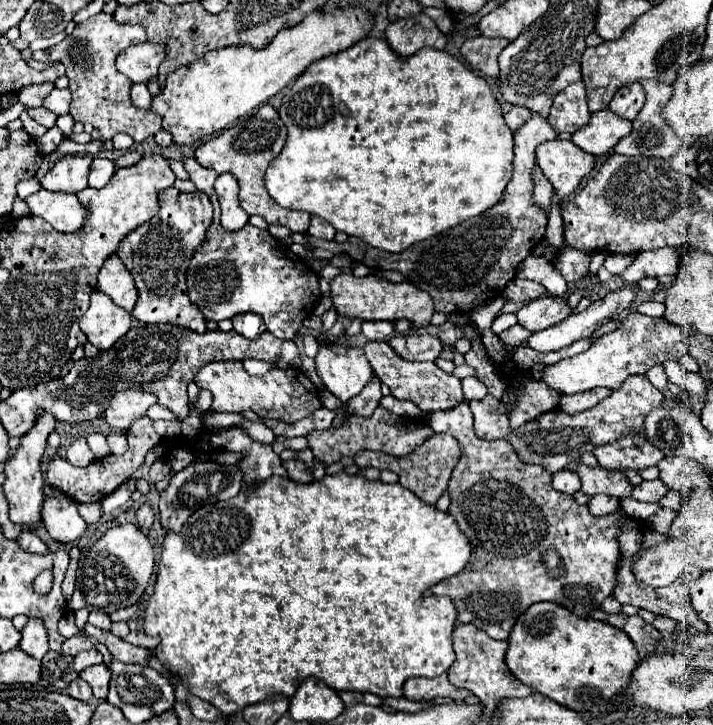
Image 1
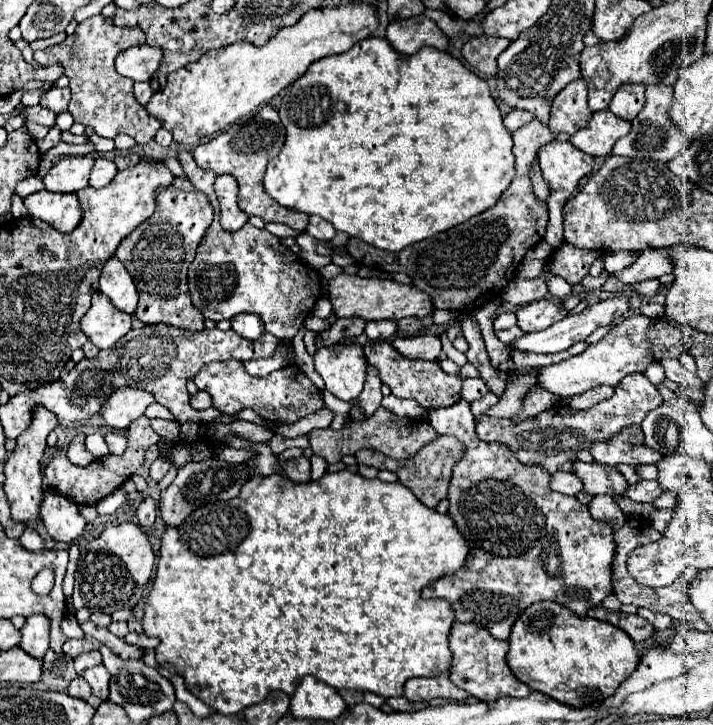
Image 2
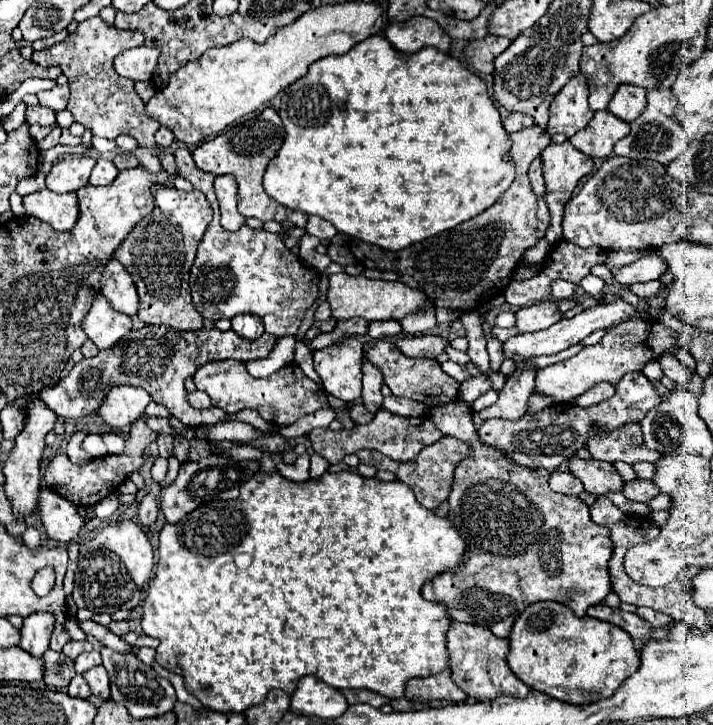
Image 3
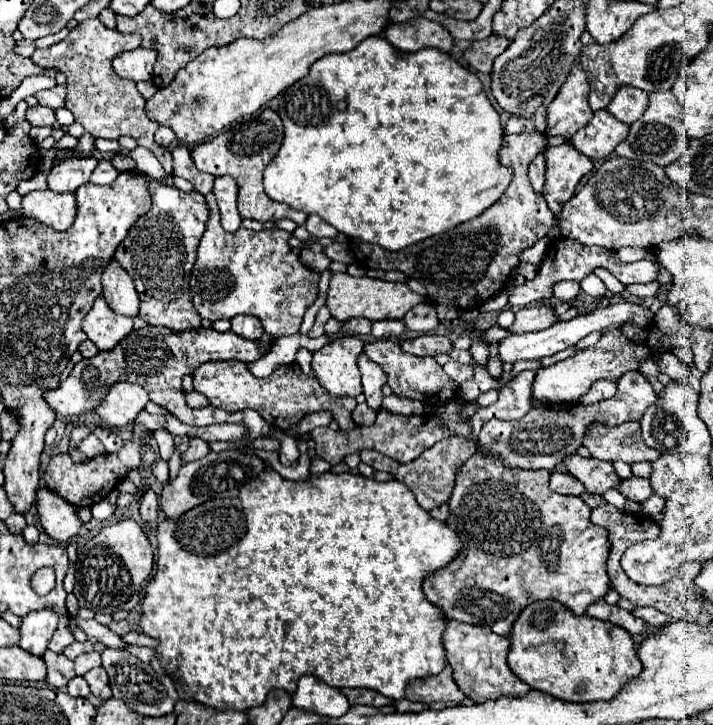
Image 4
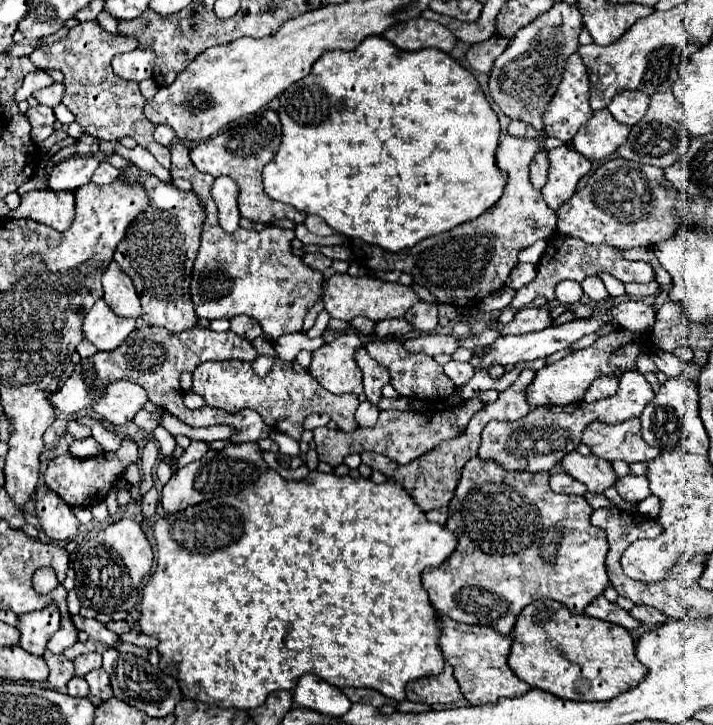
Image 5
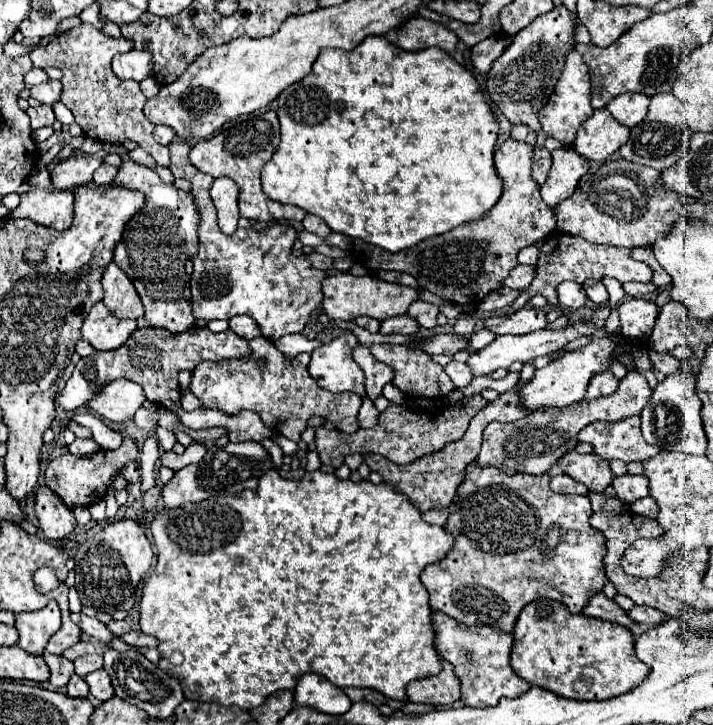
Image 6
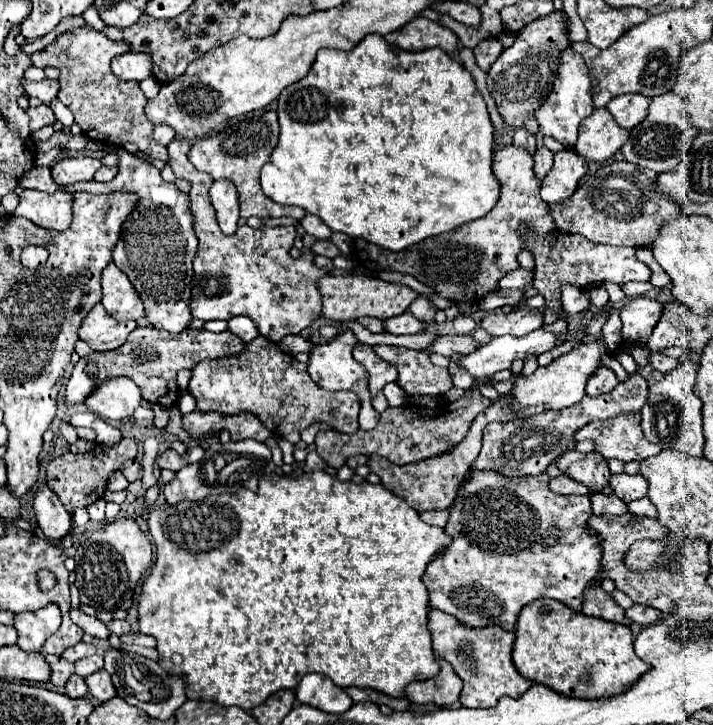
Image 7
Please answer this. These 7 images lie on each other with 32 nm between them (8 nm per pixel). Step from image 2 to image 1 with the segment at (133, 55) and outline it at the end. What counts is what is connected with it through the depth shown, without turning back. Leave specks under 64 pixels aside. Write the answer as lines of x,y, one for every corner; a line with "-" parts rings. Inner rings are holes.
142,42
128,46
116,58
116,68
132,82
148,82
156,76
160,62
166,58
166,46
154,42

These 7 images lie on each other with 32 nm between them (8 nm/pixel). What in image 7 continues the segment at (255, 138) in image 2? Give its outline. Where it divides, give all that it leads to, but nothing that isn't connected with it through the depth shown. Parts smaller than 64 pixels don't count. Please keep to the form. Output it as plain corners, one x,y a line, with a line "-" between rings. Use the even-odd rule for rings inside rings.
274,110
264,112
262,116
246,118
232,122
226,130
220,130
218,134
198,140
190,148
190,162
200,170
208,172
214,180
218,178
228,178
236,184
238,194
240,194
240,216
250,218
270,218
270,216
290,216
294,220
302,220
306,212
296,206
280,206
272,202
260,188
260,168
270,160
272,150
278,144
278,118

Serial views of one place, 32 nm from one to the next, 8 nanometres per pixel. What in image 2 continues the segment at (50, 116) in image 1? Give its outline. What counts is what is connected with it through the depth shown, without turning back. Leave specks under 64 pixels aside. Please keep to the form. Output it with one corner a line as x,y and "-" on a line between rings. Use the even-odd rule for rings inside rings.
32,106
32,108
26,108
26,114
32,122
36,124
42,124
42,126
48,126
52,128
54,122
56,122
56,114
48,108
42,108
42,106

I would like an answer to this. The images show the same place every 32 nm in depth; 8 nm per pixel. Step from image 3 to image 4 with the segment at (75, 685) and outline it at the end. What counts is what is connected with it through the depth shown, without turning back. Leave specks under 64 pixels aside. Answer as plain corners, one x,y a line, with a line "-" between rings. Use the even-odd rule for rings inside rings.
76,676
68,682
68,694
74,696
74,698
88,698
90,696
90,688
88,688
88,682
82,678
82,676

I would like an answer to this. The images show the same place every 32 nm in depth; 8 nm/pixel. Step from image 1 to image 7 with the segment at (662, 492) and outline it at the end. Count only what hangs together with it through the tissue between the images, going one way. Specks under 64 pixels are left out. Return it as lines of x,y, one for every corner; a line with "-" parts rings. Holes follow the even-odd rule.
614,474
610,480
610,486
614,490
614,494
622,500
622,502
632,502
638,498
644,498
648,494
648,480
640,474
630,476
630,474

